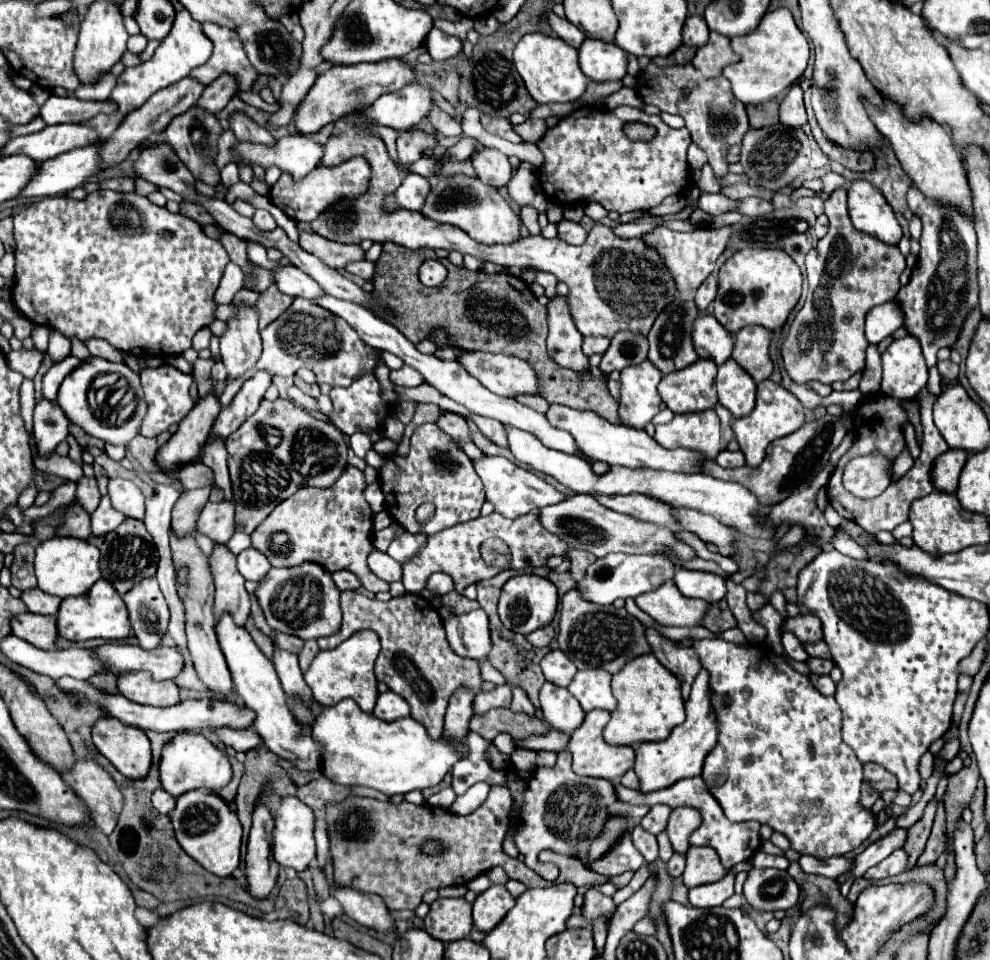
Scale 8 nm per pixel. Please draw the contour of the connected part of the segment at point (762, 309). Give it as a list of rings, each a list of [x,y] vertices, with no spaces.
[[[743,249],[719,269],[719,289],[713,301],[715,319],[735,335],[745,325],[761,325],[769,331],[781,329],[799,301],[801,271],[781,249]]]

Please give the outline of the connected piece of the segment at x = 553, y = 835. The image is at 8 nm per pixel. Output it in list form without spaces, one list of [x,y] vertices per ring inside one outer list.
[[[471,731],[467,735],[467,745],[469,745],[469,753],[453,767],[451,789],[467,791],[471,785],[479,781],[485,781],[489,785],[505,785],[513,797],[511,811],[521,817],[521,821],[517,821],[511,827],[513,841],[517,849],[525,855],[525,861],[529,863],[529,867],[537,869],[541,875],[547,877],[547,865],[541,865],[537,861],[537,853],[541,853],[543,849],[551,849],[559,855],[587,861],[587,853],[593,839],[597,839],[603,833],[605,823],[611,817],[607,807],[619,801],[615,793],[615,785],[609,779],[577,775],[571,769],[569,751],[561,751],[553,767],[537,767],[535,773],[529,779],[525,779],[517,773],[515,767],[495,769],[487,759],[491,741],[483,739],[481,735]]]

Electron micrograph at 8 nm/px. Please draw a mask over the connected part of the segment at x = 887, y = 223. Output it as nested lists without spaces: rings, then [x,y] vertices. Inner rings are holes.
[[[855,179],[849,187],[849,217],[855,229],[867,231],[889,245],[897,245],[903,237],[891,205],[867,179]]]

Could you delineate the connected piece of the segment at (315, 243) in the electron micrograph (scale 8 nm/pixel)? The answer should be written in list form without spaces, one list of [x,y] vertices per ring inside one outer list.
[[[299,231],[299,245],[333,269],[341,269],[347,263],[355,263],[355,261],[365,261],[365,251],[359,245],[329,241],[309,231]]]

